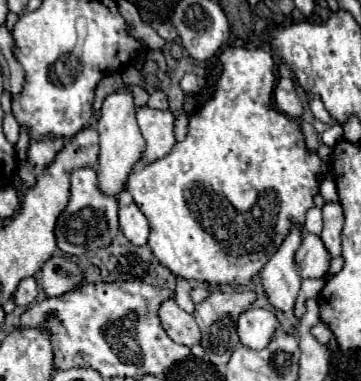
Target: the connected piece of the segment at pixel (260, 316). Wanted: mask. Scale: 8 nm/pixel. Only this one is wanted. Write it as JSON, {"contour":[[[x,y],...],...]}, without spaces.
{"contour":[[[248,309],[238,319],[238,335],[242,345],[250,349],[264,349],[278,325],[278,317],[266,309]]]}

